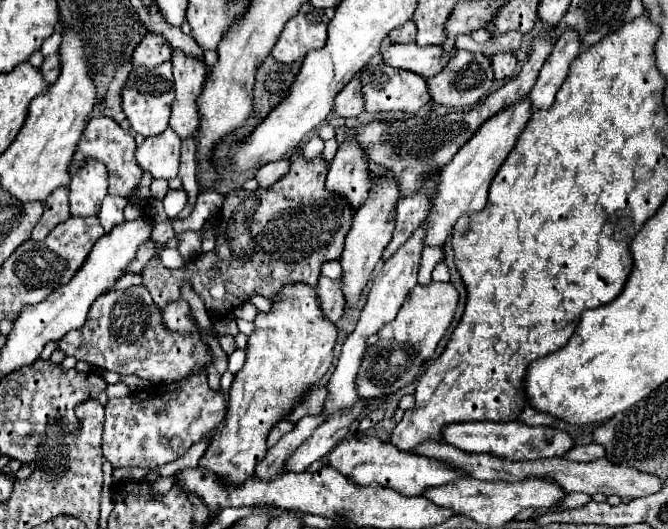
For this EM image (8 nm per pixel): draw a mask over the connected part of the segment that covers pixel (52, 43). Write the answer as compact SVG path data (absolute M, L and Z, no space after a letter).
M54 31L46 41L44 41L44 45L42 45L42 55L52 55L52 53L56 53L56 49L60 47L60 43L62 43L62 33L60 31Z

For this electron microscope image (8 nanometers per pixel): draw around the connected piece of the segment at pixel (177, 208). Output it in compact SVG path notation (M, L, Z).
M184 189L168 191L162 201L167 215L169 217L176 217L184 209L184 205L186 205L186 191Z

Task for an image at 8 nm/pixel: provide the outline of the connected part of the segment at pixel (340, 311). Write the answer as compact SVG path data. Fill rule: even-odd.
M320 277L318 281L318 299L324 311L324 317L336 323L344 315L346 297L342 295L342 279Z

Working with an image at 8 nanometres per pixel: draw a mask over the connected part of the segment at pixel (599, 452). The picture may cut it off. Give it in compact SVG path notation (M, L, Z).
M582 445L582 447L574 447L570 449L566 455L566 459L572 459L572 461L594 461L594 459L600 459L604 457L604 447L602 445Z

